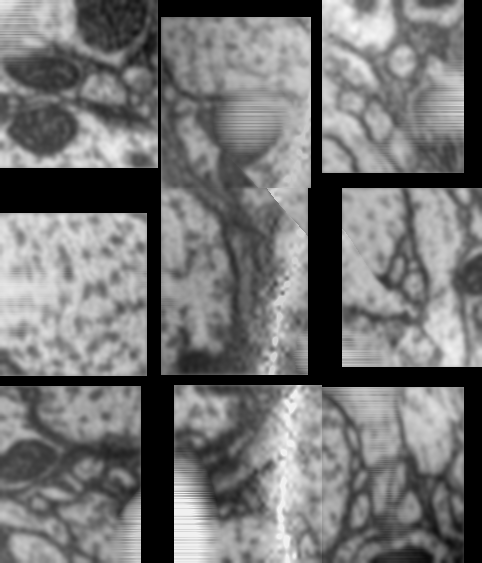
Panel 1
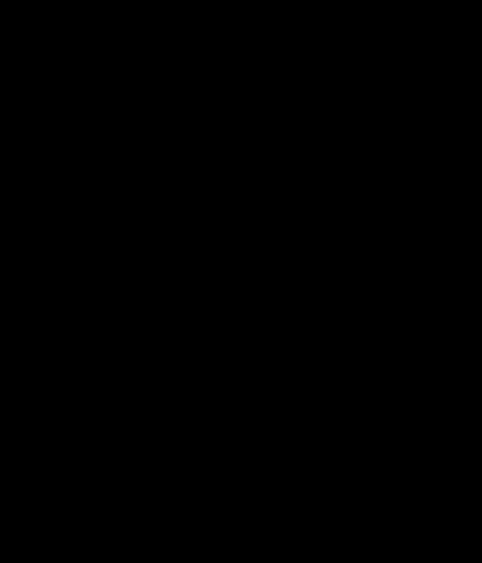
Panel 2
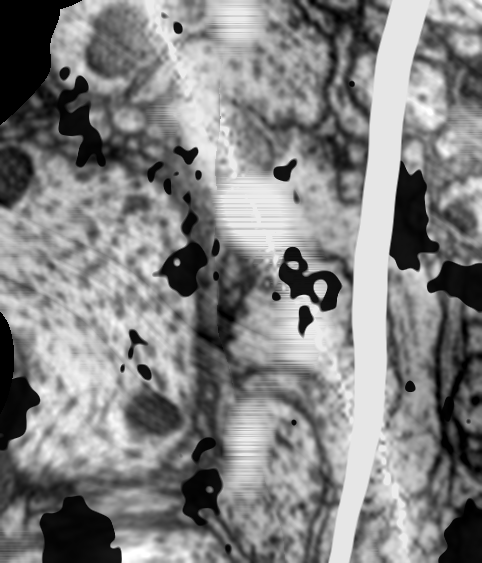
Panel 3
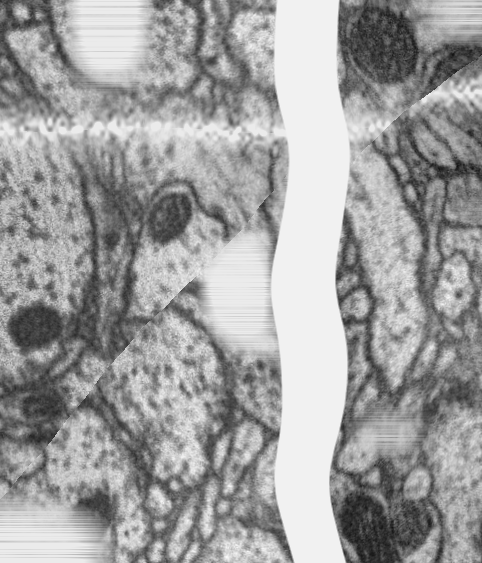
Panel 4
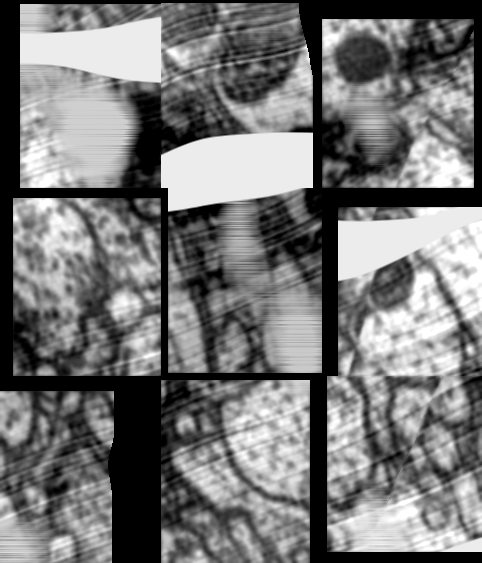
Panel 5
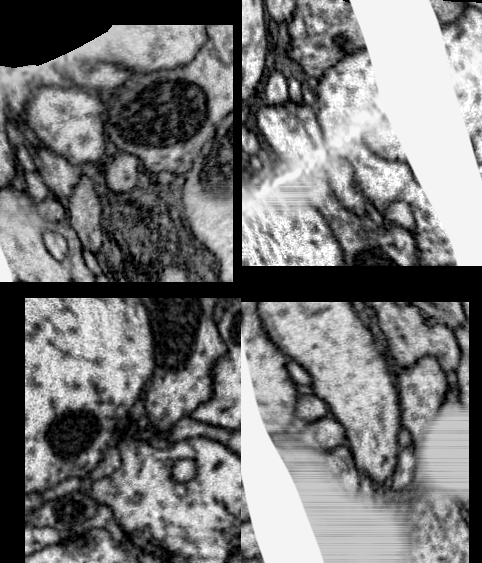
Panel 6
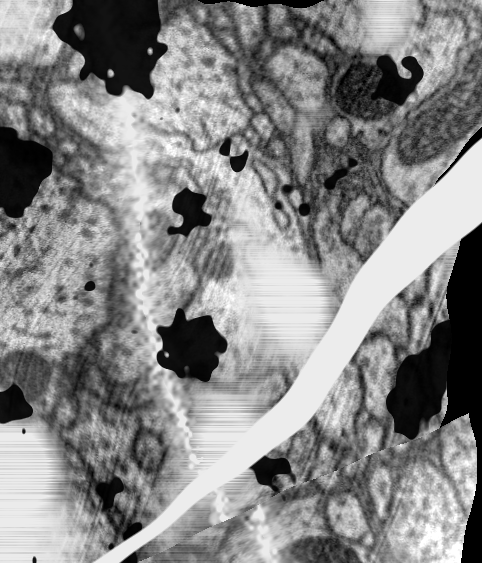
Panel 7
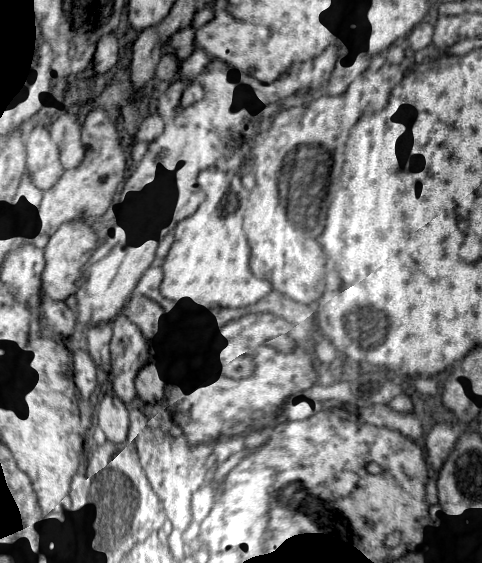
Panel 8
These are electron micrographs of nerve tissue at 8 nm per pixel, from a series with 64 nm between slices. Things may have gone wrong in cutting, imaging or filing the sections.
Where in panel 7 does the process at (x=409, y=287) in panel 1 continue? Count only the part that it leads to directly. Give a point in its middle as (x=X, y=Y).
(x=274, y=387)

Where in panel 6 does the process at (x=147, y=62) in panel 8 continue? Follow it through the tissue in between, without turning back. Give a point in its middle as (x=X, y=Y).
(x=85, y=212)

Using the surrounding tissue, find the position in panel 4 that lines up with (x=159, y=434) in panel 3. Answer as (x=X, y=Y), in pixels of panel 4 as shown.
(x=44, y=345)

